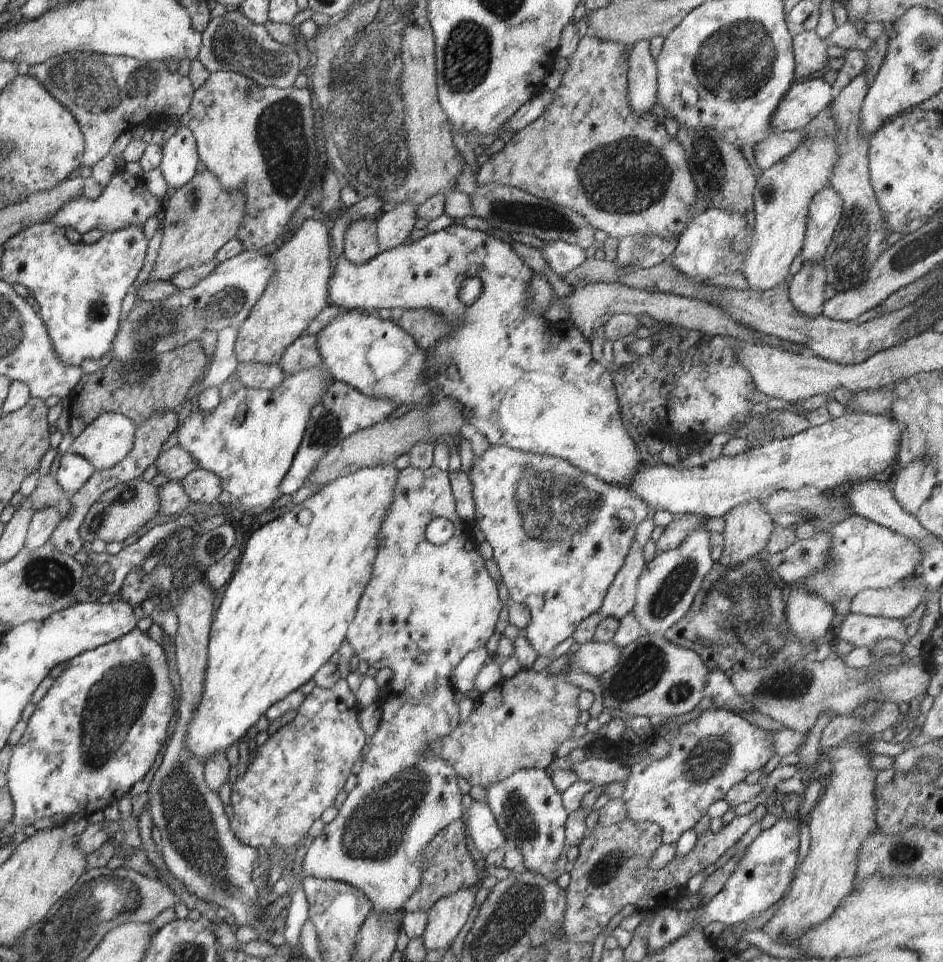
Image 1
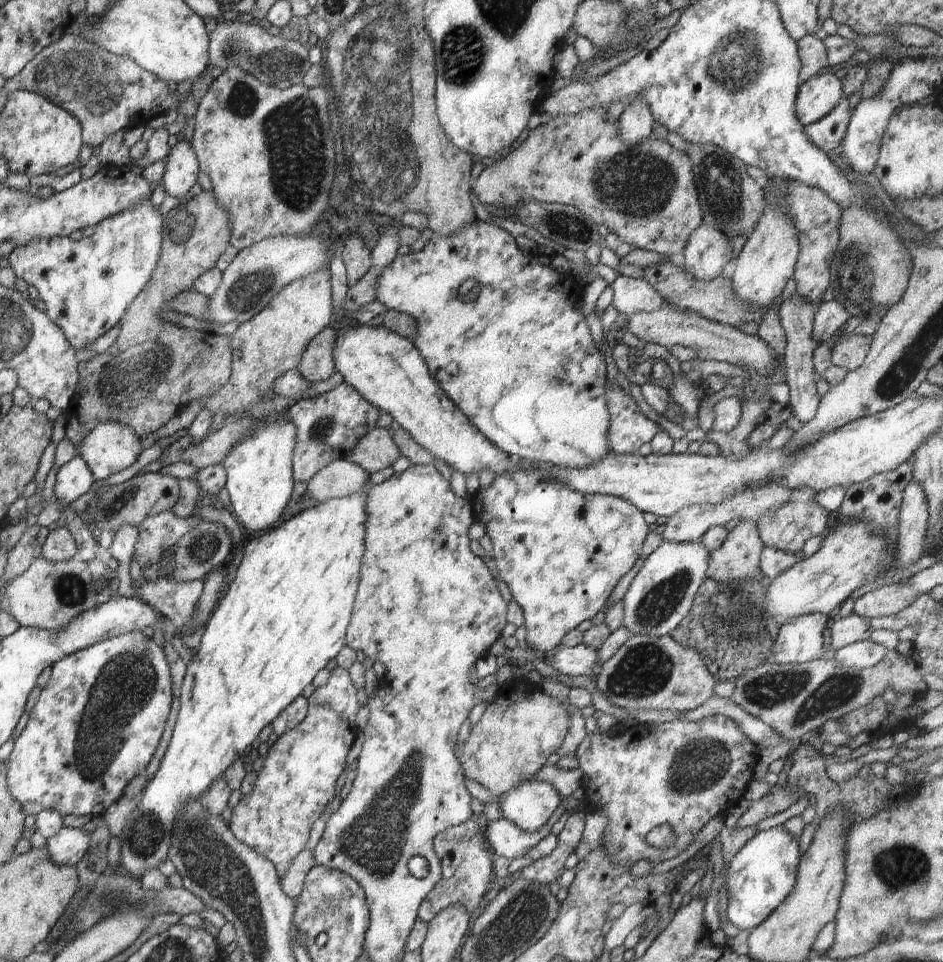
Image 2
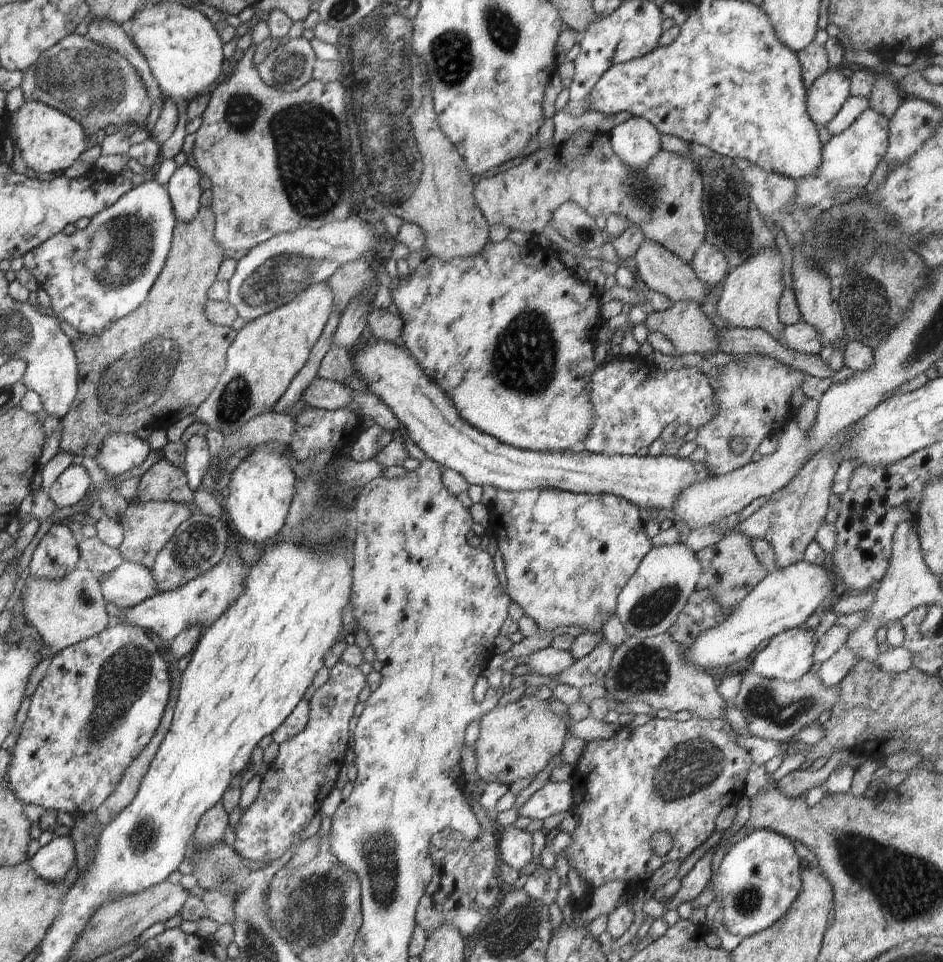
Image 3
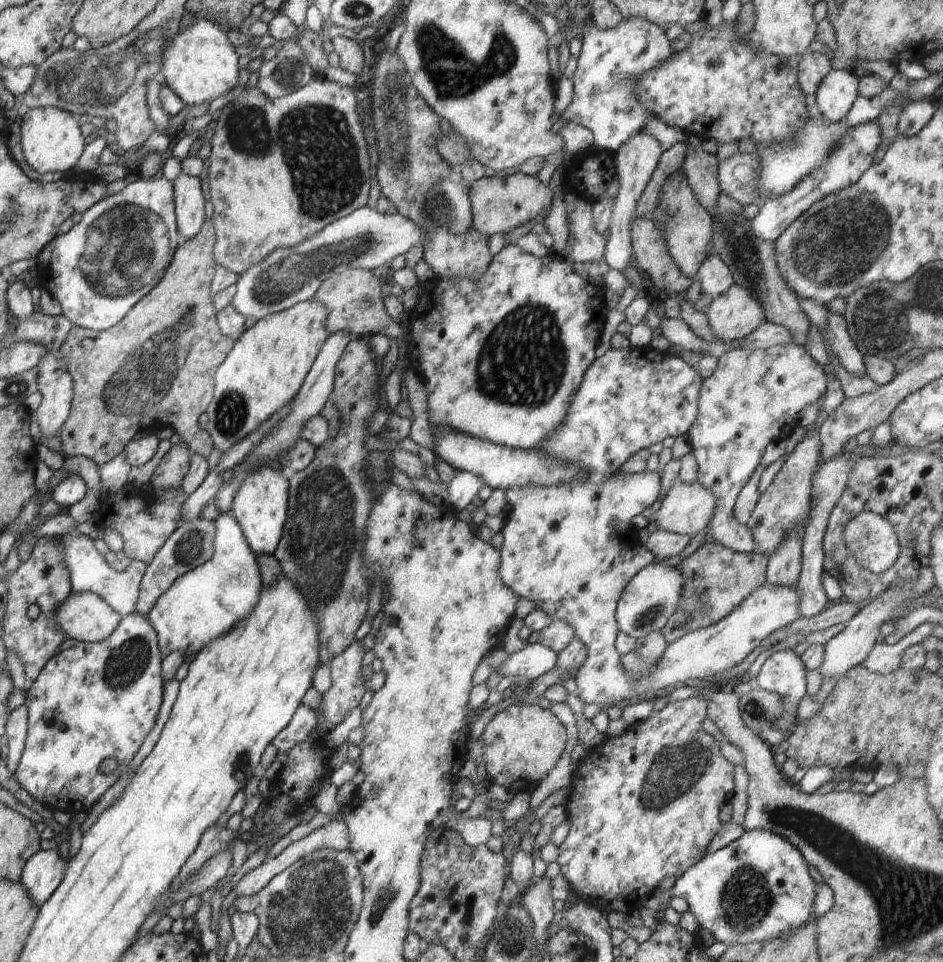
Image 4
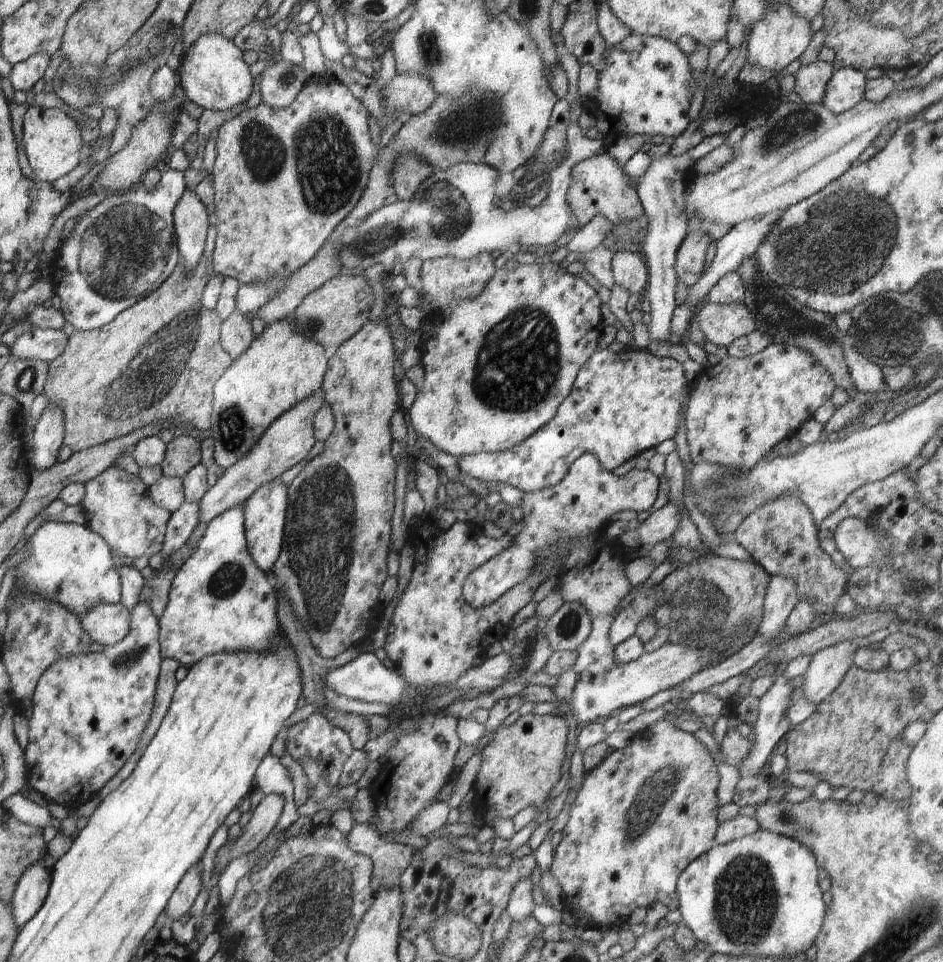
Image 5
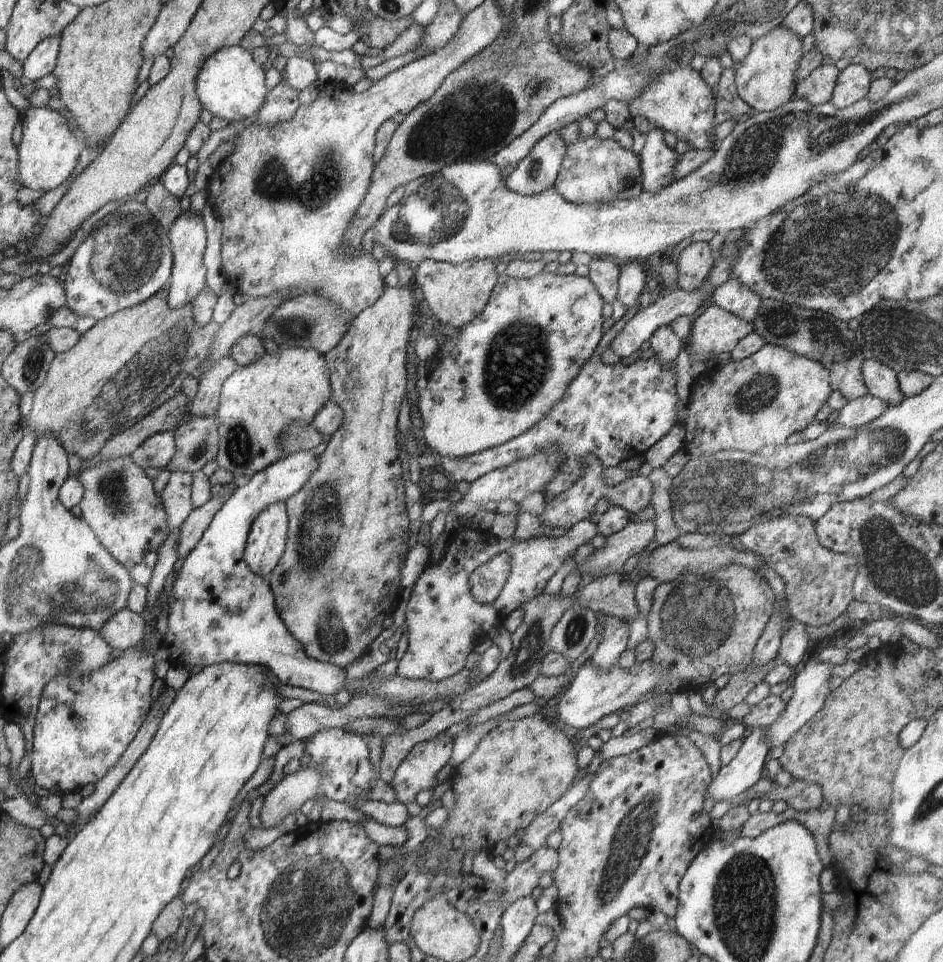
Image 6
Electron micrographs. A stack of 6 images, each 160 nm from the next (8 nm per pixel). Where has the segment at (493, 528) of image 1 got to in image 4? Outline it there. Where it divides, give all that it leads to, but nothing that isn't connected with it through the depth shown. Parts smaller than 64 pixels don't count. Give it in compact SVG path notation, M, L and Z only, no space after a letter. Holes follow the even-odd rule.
M645 469L642 473L635 474L615 473L606 480L586 476L574 478L572 482L558 482L552 486L530 484L522 488L510 488L505 494L512 511L504 518L505 524L501 530L504 544L500 552L498 578L519 598L532 600L536 608L544 610L546 616L550 616L551 621L566 620L574 628L576 637L586 646L588 652L586 660L575 675L578 697L584 704L596 704L606 710L612 706L620 706L622 700L629 704L658 692L668 691L671 687L696 683L698 680L732 670L734 666L744 662L744 659L772 632L792 624L800 617L800 596L796 586L768 586L765 583L720 622L690 631L675 642L668 643L662 658L648 674L630 676L622 668L621 657L615 648L619 632L615 613L618 600L628 582L642 568L654 562L653 555L642 546L639 534L630 521L656 502L660 490L661 472Z

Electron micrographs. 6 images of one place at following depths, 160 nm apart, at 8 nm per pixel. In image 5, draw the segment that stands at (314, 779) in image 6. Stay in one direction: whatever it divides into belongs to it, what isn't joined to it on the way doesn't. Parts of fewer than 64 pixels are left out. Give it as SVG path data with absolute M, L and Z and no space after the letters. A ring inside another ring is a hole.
M271 793L262 799L257 808L253 808L250 822L242 828L240 837L229 840L216 852L215 870L222 875L227 866L236 858L252 853L276 827L283 812L284 798Z

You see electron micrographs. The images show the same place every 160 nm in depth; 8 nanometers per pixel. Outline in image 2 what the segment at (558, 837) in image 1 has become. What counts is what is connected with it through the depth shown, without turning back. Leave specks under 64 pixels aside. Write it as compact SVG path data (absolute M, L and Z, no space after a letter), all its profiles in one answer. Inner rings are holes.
M522 782L495 799L505 820L524 832L536 832L562 802L560 794L548 782Z

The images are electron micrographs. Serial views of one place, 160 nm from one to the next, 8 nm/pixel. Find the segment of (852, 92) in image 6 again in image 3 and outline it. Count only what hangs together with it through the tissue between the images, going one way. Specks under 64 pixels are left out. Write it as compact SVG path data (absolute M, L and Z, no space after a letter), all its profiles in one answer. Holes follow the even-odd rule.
M830 69L807 90L808 114L814 123L826 126L850 97L850 80L840 69Z

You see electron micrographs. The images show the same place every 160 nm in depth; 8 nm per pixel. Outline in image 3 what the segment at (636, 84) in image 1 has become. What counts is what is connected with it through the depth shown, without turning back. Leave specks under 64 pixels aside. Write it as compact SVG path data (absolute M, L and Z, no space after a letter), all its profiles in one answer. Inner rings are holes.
M632 116L614 126L608 133L614 154L626 168L642 172L662 150L658 130L642 117Z

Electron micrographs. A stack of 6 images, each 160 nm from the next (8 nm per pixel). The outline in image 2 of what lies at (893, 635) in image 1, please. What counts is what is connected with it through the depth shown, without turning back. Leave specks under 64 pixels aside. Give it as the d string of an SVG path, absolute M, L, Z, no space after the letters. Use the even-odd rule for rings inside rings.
M856 612L845 618L836 617L830 628L831 643L825 651L837 651L856 642L869 641L872 632L870 624L866 624L866 619Z

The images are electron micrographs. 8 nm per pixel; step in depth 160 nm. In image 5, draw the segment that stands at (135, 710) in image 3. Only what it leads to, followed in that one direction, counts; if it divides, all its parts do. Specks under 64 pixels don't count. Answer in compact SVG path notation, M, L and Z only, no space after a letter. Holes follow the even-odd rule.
M140 601L130 612L130 629L121 642L109 645L102 652L58 658L38 680L31 697L34 706L23 758L27 767L27 785L42 794L48 802L77 810L101 792L135 752L153 712L163 662L158 622L151 607Z

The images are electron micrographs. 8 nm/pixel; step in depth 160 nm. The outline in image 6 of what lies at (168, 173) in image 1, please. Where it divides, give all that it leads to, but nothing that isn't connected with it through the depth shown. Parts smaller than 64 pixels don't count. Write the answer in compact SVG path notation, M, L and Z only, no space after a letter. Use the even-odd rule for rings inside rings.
M190 210L181 212L176 220L173 220L168 236L173 252L173 271L167 283L167 303L172 308L180 308L192 303L198 293L206 288L207 270L203 263L203 256L207 247L207 234L201 213Z

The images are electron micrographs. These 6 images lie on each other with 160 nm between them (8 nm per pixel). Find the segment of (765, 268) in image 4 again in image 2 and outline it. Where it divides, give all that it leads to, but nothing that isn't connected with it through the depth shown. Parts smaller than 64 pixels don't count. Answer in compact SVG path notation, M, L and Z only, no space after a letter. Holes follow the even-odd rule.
M686 144L685 154L689 156L692 162L692 170L696 190L698 190L698 199L703 213L703 224L720 230L722 234L726 234L728 242L732 245L732 240L736 236L747 237L752 234L760 222L760 216L765 210L765 192L748 174L747 166L740 160L737 160L726 152L726 150L715 146L714 144Z

